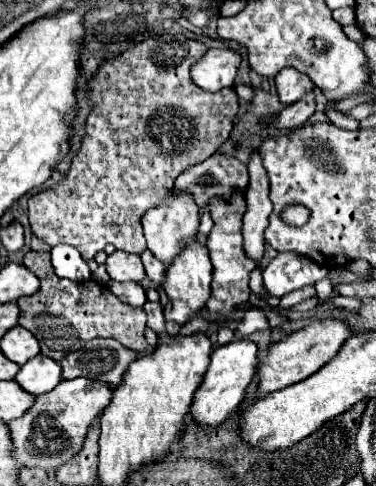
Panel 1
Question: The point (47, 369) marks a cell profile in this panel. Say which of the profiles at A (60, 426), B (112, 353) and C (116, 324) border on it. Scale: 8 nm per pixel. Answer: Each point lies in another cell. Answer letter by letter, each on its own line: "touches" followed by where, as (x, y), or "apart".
A: touches (51, 389)
B: touches (61, 371)
C: touches (49, 357)

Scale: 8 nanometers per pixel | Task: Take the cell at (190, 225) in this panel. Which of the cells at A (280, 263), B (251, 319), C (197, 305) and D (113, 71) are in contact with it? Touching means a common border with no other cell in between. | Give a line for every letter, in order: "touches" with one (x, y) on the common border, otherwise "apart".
A: apart
B: apart
C: touches (182, 250)
D: touches (144, 214)

